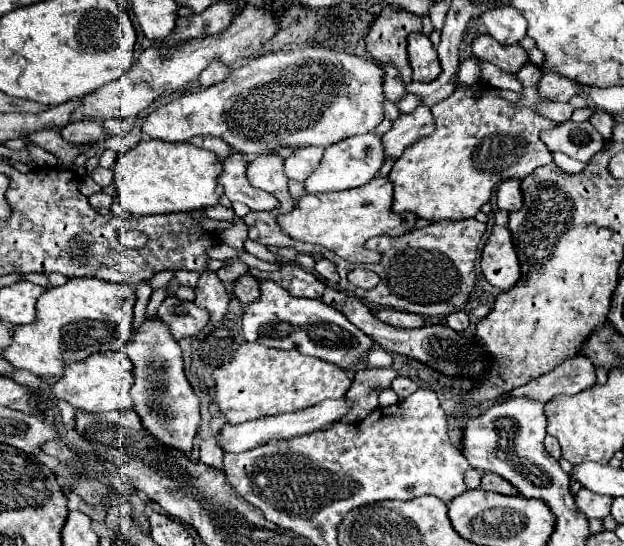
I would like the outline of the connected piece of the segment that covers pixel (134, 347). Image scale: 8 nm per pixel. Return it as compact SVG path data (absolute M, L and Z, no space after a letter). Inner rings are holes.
M146 319L144 325L132 335L132 343L126 345L126 353L134 363L134 409L140 415L144 427L152 431L160 443L190 453L194 435L198 431L200 403L184 375L180 345L172 339L164 323Z

